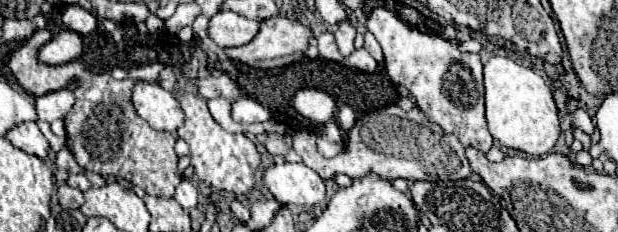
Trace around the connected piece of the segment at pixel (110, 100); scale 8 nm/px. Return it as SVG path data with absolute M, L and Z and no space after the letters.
M110 72L92 74L74 88L74 106L66 114L68 148L76 162L96 174L114 174L140 186L146 194L172 198L180 176L176 174L178 156L174 152L176 138L170 132L154 130L142 120L130 100L130 92L138 80L114 80Z

